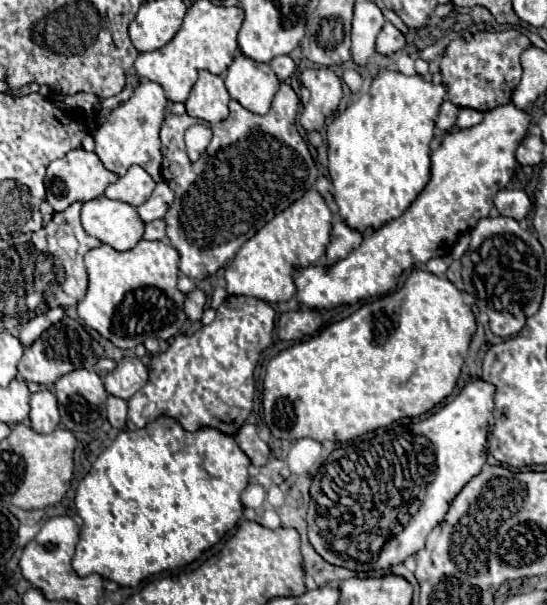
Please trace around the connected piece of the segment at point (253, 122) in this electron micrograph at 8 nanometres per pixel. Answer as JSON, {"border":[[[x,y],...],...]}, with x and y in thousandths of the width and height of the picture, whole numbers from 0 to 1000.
{"border":[[[514,136],[510,149],[495,169],[492,188],[459,188],[452,179],[437,175],[437,169],[419,169],[419,195],[397,205],[382,205],[389,215],[389,228],[378,241],[378,248],[367,255],[360,268],[349,268],[342,258],[342,245],[335,235],[335,221],[353,205],[371,205],[364,195],[349,195],[346,188],[309,188],[298,198],[294,208],[294,291],[313,307],[320,321],[320,334],[313,347],[298,357],[305,367],[305,393],[313,397],[313,407],[327,417],[331,436],[327,446],[353,460],[371,463],[386,453],[393,453],[400,443],[408,443],[452,400],[473,377],[481,377],[503,354],[517,350],[528,337],[547,331],[561,314],[576,307],[576,298],[583,291],[583,281],[569,261],[569,251],[561,245],[561,235],[550,228],[539,208],[539,192],[547,182],[547,159],[532,145],[532,139]]]}

